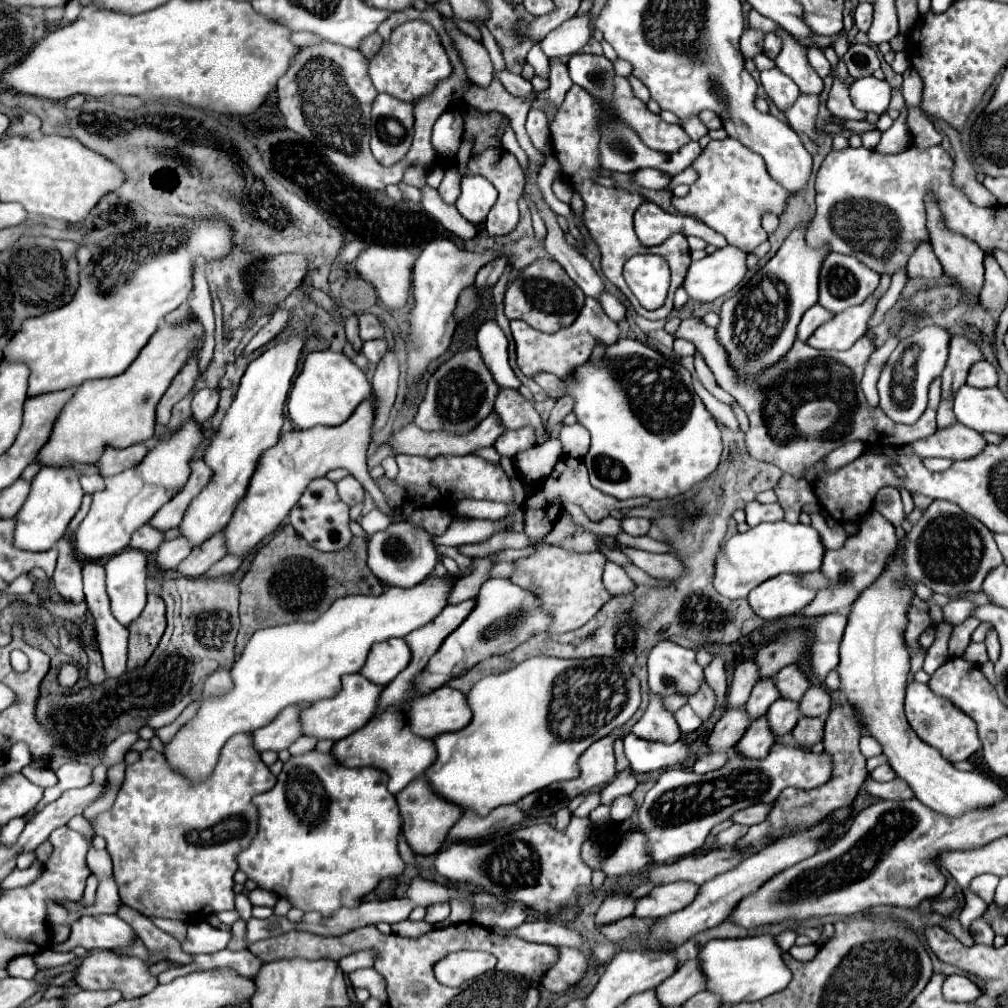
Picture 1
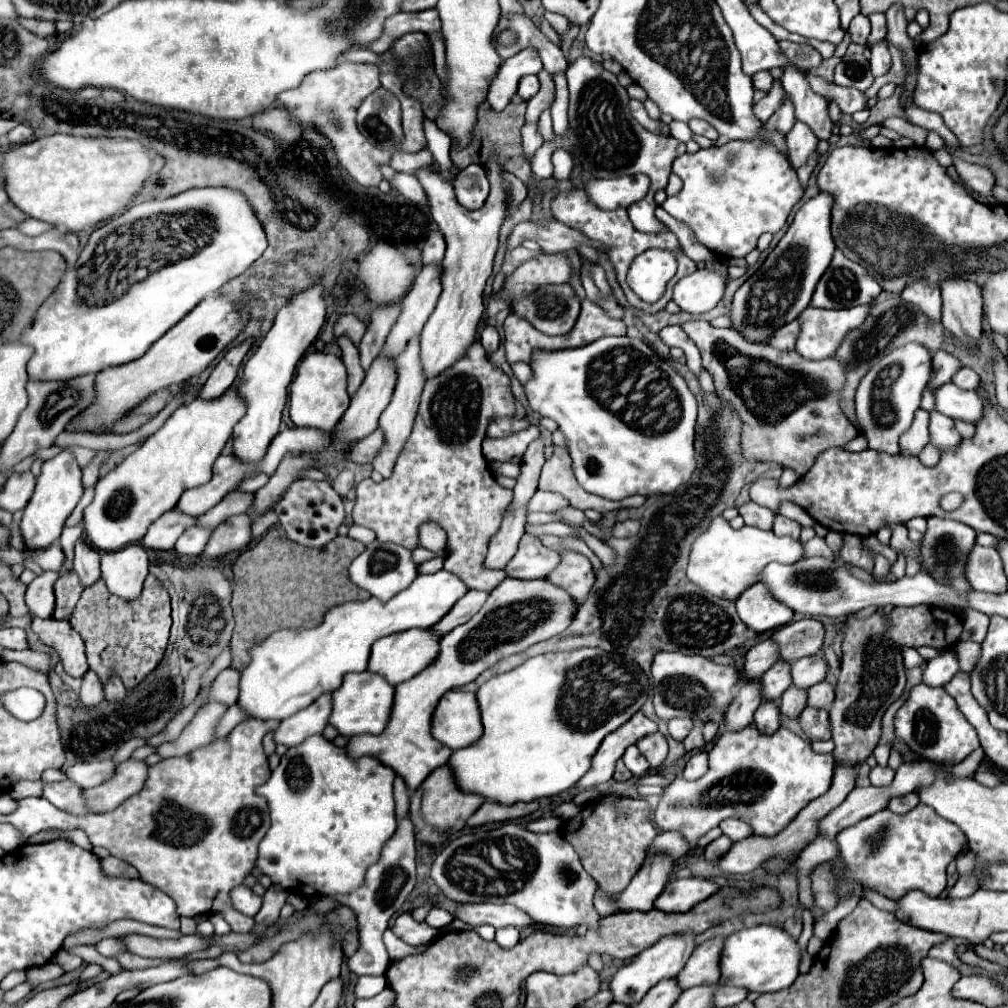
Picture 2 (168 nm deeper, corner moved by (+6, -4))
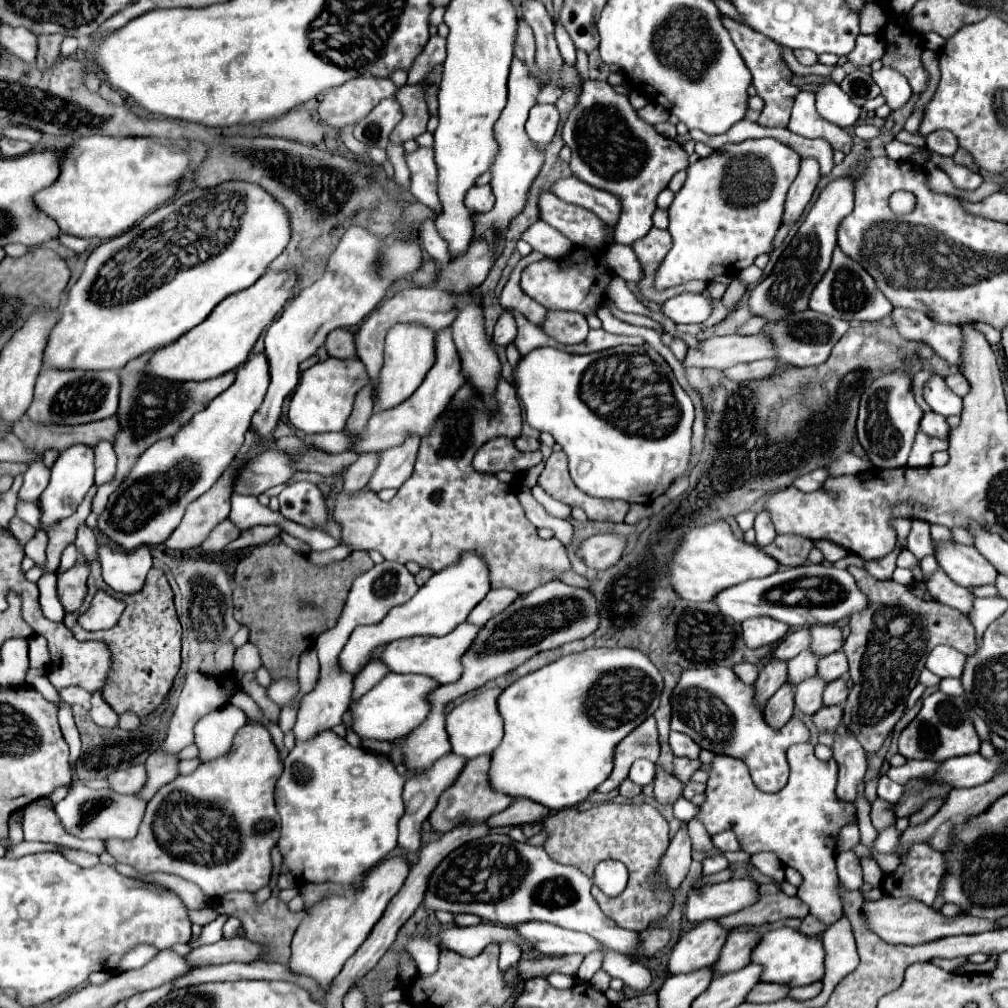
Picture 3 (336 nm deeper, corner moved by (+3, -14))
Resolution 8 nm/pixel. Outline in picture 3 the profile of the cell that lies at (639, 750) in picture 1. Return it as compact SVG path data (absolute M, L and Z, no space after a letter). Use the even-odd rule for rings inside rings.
M636 760L630 768L630 776L628 776L632 782L640 784L640 786L646 786L654 780L654 764L648 762L648 760Z

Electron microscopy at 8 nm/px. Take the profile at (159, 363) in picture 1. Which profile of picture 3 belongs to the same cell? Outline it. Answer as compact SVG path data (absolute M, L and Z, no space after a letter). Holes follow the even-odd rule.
M268 270L248 290L240 290L224 298L224 302L220 302L220 306L216 306L216 310L212 310L212 314L200 326L196 326L196 330L188 330L184 338L178 338L162 350L156 350L152 362L148 362L148 374L176 382L204 382L206 378L216 378L244 364L262 330L286 304L294 284L296 276Z

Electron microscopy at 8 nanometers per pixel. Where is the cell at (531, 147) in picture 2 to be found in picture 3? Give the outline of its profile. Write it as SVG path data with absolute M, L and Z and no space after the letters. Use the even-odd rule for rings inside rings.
M538 104L530 110L530 118L526 122L526 132L538 146L546 146L558 128L558 110L554 104Z

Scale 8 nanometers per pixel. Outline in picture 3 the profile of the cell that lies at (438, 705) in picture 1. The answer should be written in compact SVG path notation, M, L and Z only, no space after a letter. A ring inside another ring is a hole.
M494 688L494 690L474 694L468 700L464 700L462 704L458 704L446 716L446 732L448 732L454 754L470 760L470 758L476 758L476 756L482 756L482 754L492 754L494 748L500 744L502 734L504 734L502 718L500 718L498 708L496 708L496 698L498 698L500 692L502 692L502 688Z

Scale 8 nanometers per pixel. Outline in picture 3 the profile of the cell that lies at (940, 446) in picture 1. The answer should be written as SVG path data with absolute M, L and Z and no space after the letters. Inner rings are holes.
M936 412L924 414L924 418L920 422L920 428L928 436L934 436L934 438L948 438L948 434L950 434L950 426L948 426L946 418L940 416L940 414L936 414Z

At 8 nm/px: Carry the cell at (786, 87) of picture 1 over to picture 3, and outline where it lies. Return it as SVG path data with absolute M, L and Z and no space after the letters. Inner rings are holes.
M760 138L760 140L744 140L740 144L726 144L724 148L716 150L708 158L700 158L696 164L686 168L686 182L682 190L676 194L672 206L668 208L670 216L670 234L674 240L672 250L658 266L654 276L654 288L666 290L688 280L710 280L714 276L726 274L736 276L740 270L754 264L756 256L774 250L774 236L782 224L784 216L784 202L790 184L794 182L800 166L800 156L794 148L786 146L774 138ZM746 156L752 156L760 164L746 164Z

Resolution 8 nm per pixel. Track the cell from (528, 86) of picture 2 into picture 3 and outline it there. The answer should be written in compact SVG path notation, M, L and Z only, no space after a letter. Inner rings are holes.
M544 86L540 88L538 96L536 96L536 102L538 104L554 104L562 94L562 88L556 88L556 86Z

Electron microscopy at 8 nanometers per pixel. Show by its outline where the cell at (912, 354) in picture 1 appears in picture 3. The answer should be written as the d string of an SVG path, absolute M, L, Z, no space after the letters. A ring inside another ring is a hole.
M890 372L876 378L862 394L860 416L856 424L858 440L866 450L866 456L876 468L900 468L906 466L920 418L924 412L912 398L912 374L910 372Z

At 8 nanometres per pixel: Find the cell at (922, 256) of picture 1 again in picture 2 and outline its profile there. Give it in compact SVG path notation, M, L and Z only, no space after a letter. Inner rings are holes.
M913 282L903 292L901 298L919 306L919 310L929 318L939 322L941 320L941 290L929 282Z

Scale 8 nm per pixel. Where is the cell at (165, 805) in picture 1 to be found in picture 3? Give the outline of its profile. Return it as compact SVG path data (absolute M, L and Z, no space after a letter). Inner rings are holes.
M256 724L256 726L242 726L234 738L234 744L230 748L228 754L216 758L216 760L210 760L210 762L204 762L200 764L192 774L188 776L178 776L176 780L172 780L170 784L162 786L156 796L148 802L146 806L146 814L144 814L144 820L140 824L140 830L136 834L136 838L124 842L124 840L116 840L116 838L110 838L110 840L104 840L104 846L106 846L106 852L112 854L112 858L116 862L122 862L122 864L130 864L132 868L136 868L140 874L154 874L154 872L166 872L166 874L174 874L174 876L180 876L188 882L194 882L210 900L220 900L222 896L226 896L228 892L256 892L260 888L264 888L268 882L270 882L270 872L272 872L272 860L270 860L270 852L272 848L276 846L278 842L278 836L280 836L280 816L274 808L274 786L278 782L282 774L282 762L278 758L278 750L270 738L270 732ZM258 822L268 822L270 824L270 830L268 832L256 832L256 824Z

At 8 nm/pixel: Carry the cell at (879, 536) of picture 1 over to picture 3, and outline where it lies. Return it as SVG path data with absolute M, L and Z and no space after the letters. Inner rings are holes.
M896 520L894 522L894 528L898 532L898 546L904 548L906 546L906 540L908 540L908 534L910 534L910 520Z

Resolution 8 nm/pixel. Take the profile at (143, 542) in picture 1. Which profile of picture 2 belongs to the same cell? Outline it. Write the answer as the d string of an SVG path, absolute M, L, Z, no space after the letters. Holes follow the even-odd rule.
M173 508L169 512L165 512L145 534L145 538L141 540L145 548L153 548L153 550L171 550L175 546L175 542L179 540L179 536L195 526L197 518L183 514L181 510Z

